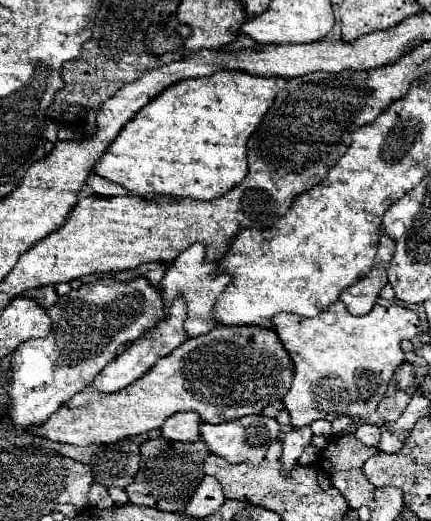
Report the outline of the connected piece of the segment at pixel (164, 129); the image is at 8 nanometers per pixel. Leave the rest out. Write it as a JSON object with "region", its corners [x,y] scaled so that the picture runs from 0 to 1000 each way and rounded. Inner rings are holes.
{"region":[[[513,134],[494,146],[415,154],[360,184],[341,207],[323,211],[276,253],[239,303],[220,315],[220,334],[276,349],[318,376],[434,376],[499,384],[527,372],[573,334],[573,269],[629,207],[647,173],[666,161],[652,146],[592,146],[564,134]]]}

